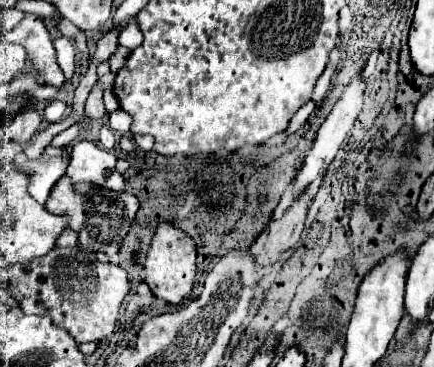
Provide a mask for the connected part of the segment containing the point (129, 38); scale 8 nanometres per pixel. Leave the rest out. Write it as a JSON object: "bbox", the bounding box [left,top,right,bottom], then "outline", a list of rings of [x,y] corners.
{"bbox":[119,17,143,49],"outline":[[[133,17],[133,19],[129,19],[127,25],[121,29],[121,33],[119,33],[119,45],[127,47],[127,49],[135,49],[135,47],[139,47],[141,43],[143,43],[143,33],[141,33],[135,17]]]}

